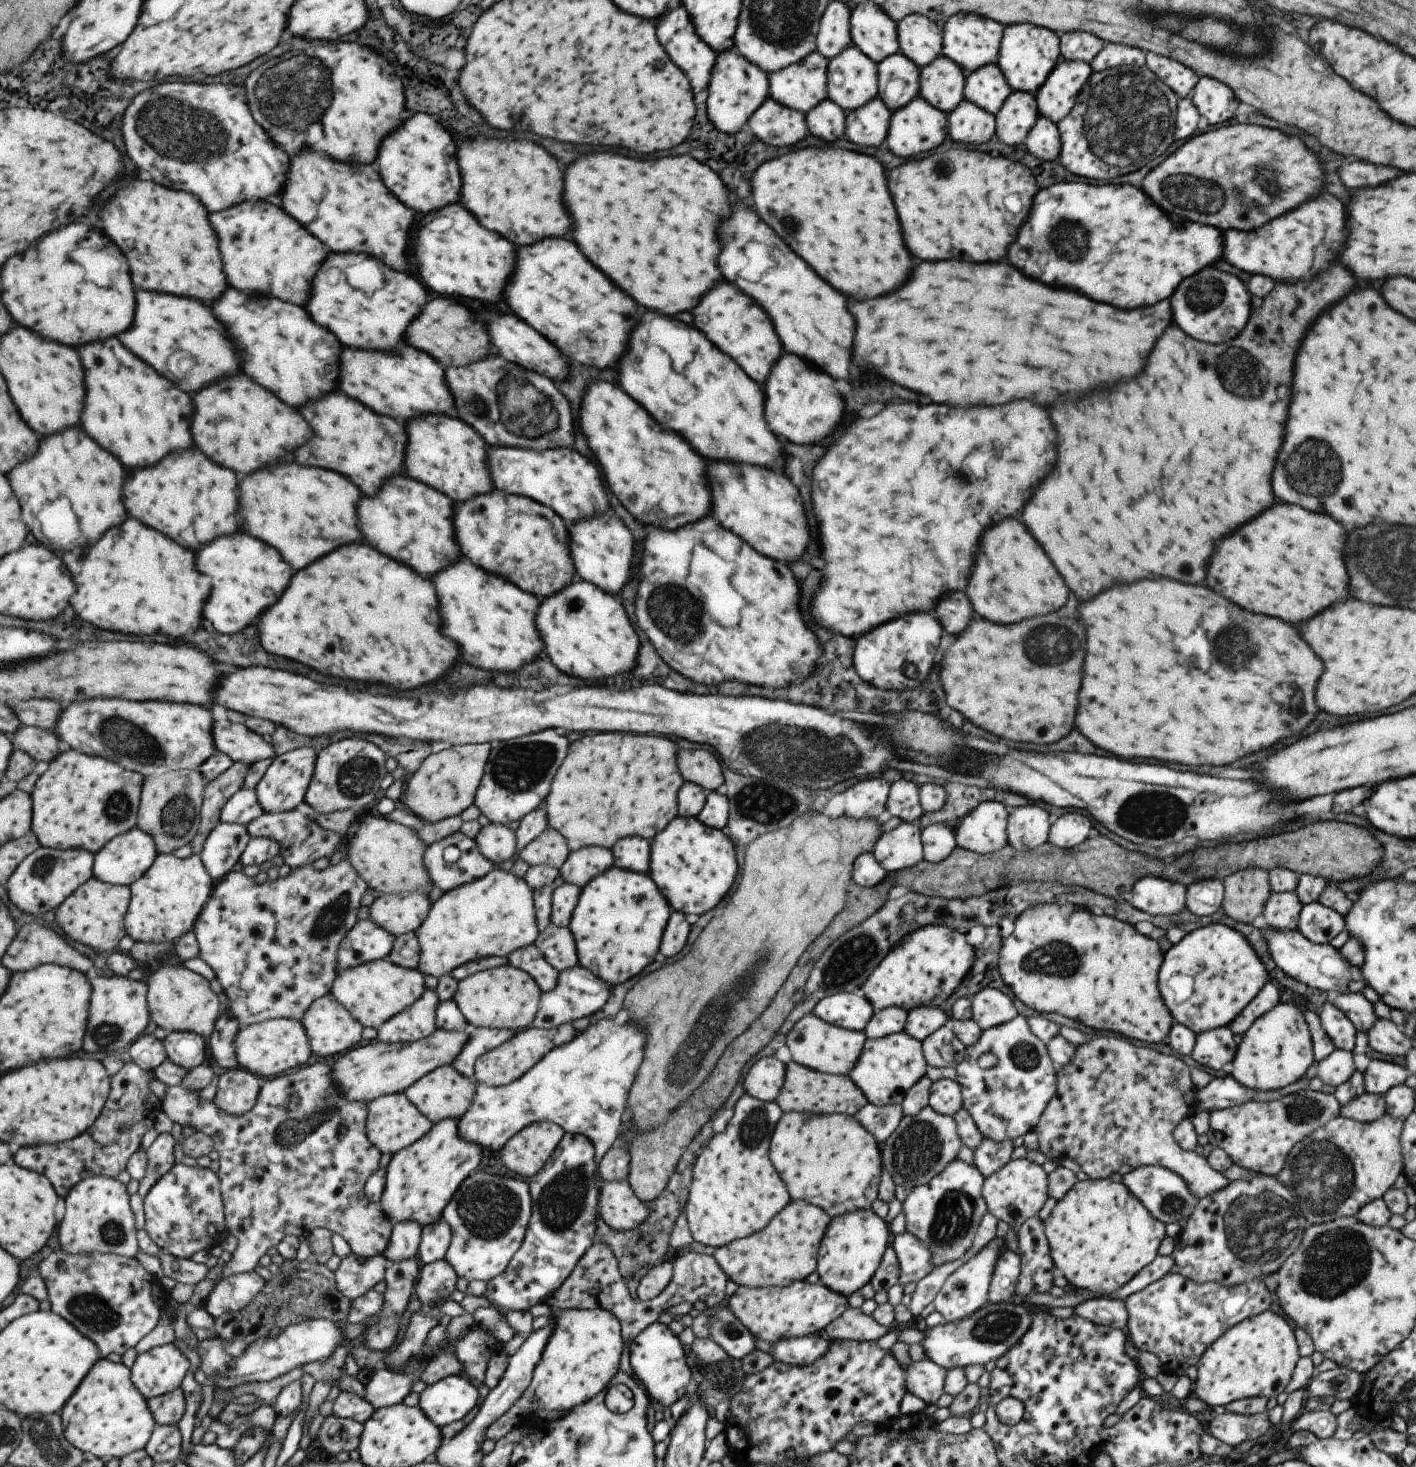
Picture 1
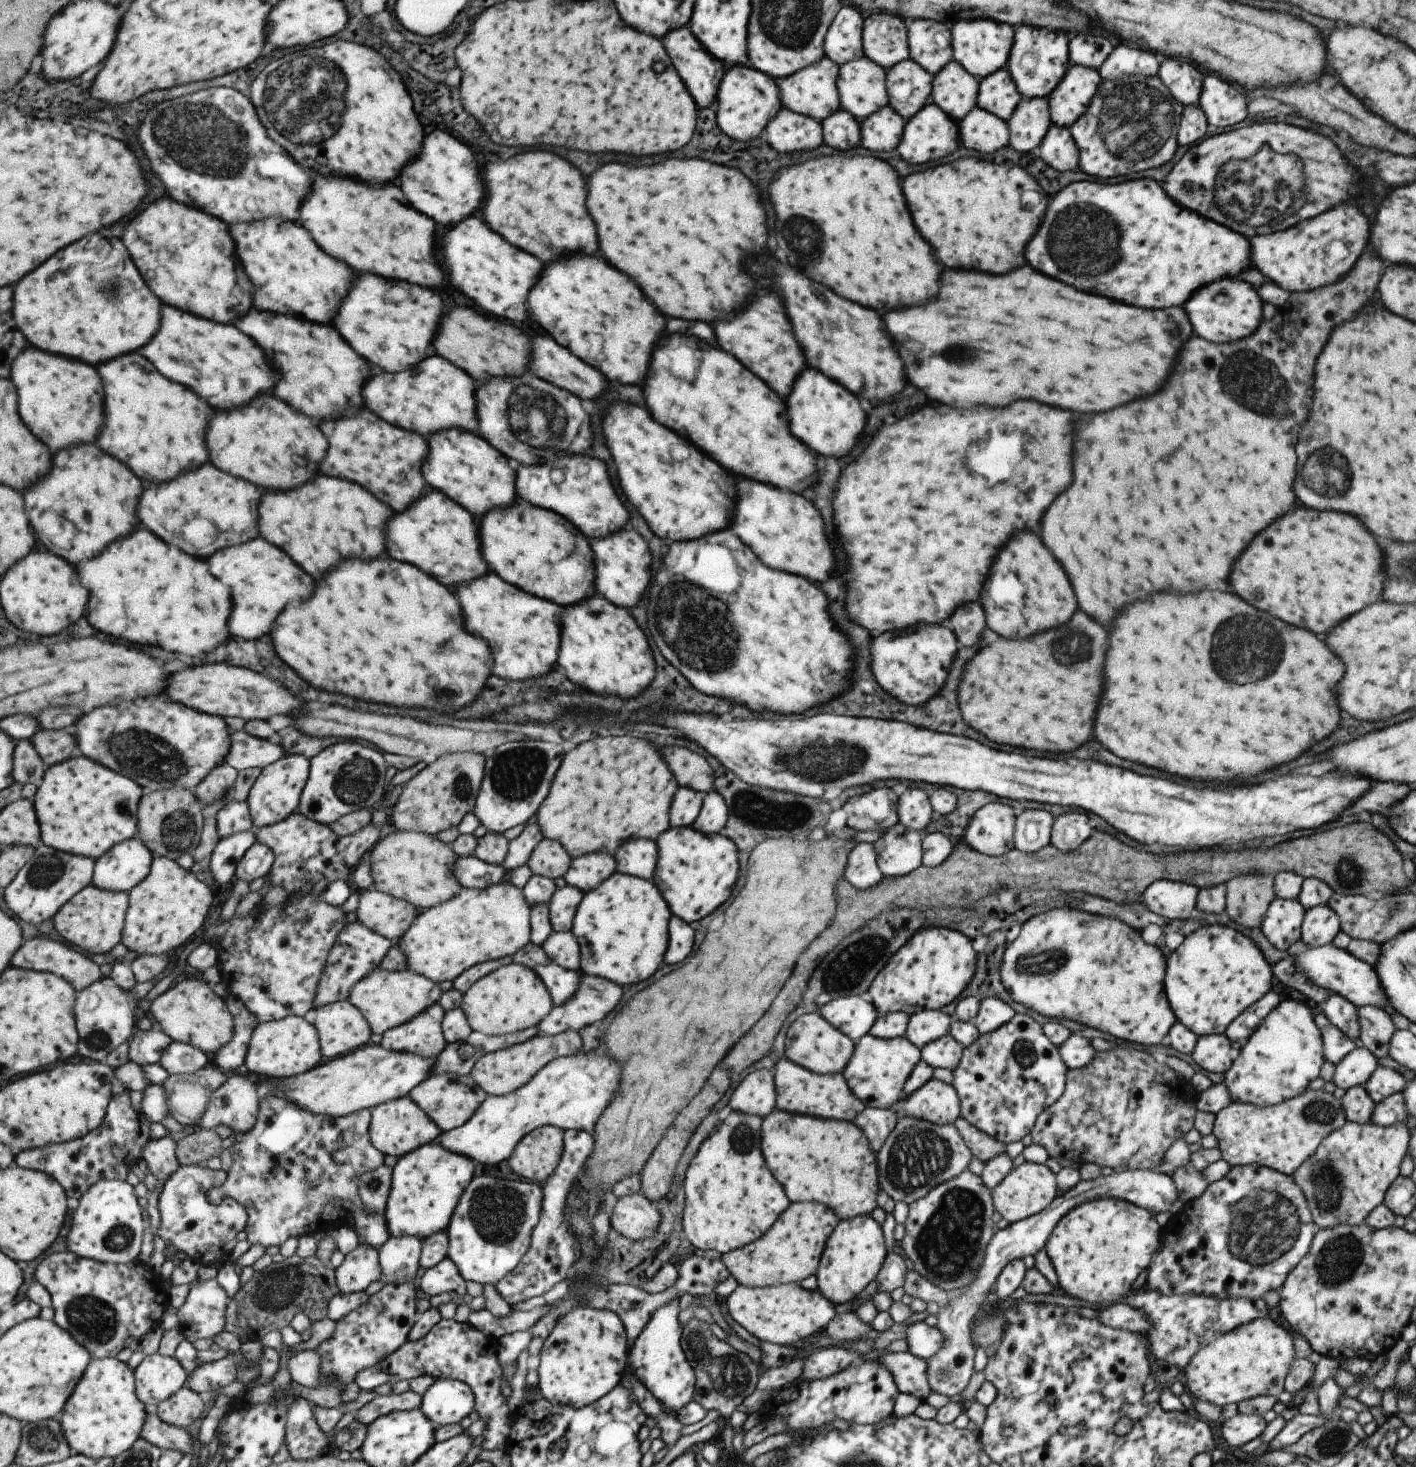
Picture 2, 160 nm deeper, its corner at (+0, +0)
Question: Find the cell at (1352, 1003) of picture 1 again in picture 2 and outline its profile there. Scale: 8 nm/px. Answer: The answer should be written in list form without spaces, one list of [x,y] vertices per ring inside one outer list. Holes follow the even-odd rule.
[[[1371,1005],[1356,1007],[1360,1026],[1357,1044],[1365,1047],[1376,1059],[1388,1055],[1388,1044],[1397,1030],[1383,1009]]]

